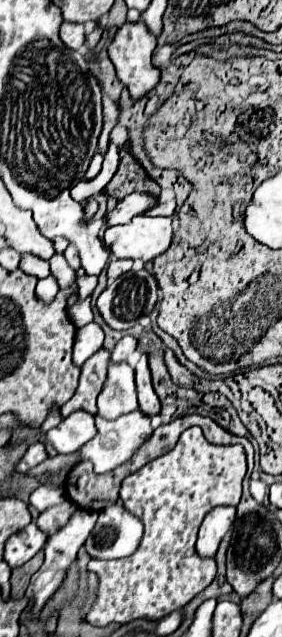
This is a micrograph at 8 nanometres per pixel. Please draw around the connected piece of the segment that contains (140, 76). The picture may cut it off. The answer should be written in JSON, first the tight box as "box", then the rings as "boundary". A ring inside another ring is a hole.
{"box":[107,21,159,99],"boundary":[[[143,21],[121,25],[119,31],[115,33],[111,45],[107,47],[109,59],[113,61],[113,65],[117,69],[117,77],[129,89],[133,99],[139,99],[139,97],[147,95],[159,81],[159,69],[155,69],[151,65],[151,55],[153,55],[155,47],[157,47],[157,39],[149,33],[149,29],[147,29],[147,25]]]}

